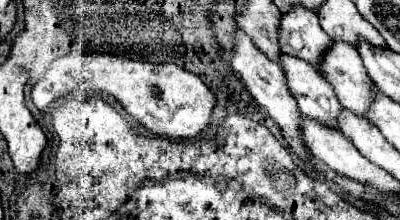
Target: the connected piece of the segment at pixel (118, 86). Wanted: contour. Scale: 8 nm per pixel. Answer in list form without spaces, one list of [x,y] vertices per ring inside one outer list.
[[[70,50],[52,60],[46,74],[32,86],[32,102],[40,112],[44,112],[56,98],[64,98],[68,94],[114,96],[140,124],[154,134],[168,138],[198,136],[208,128],[210,112],[214,108],[214,94],[196,74],[172,62],[150,64],[122,54],[80,54]]]

